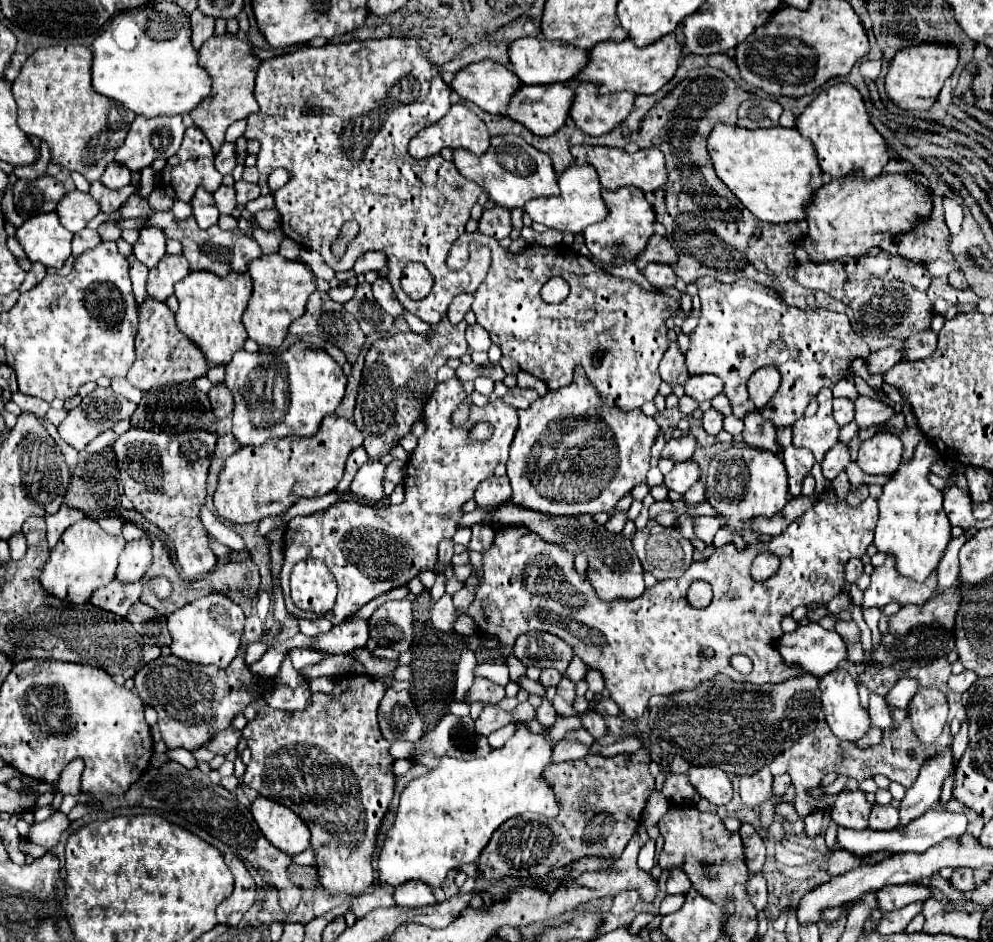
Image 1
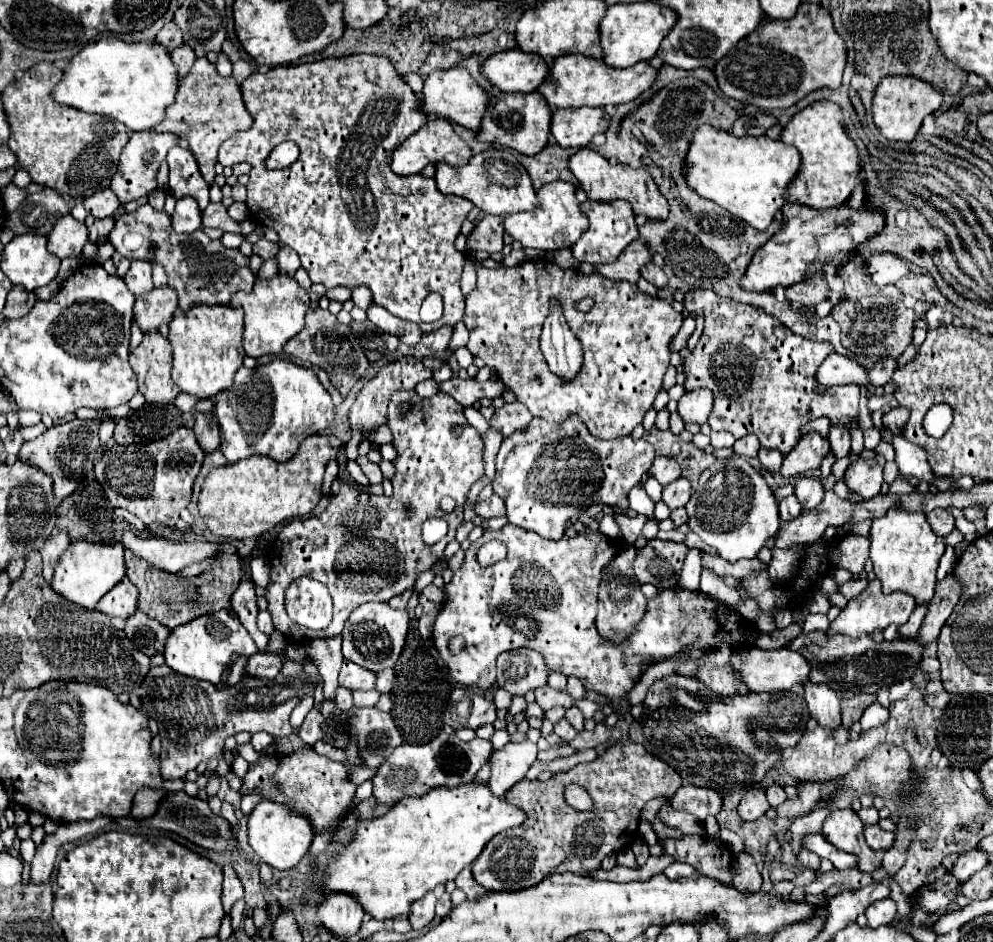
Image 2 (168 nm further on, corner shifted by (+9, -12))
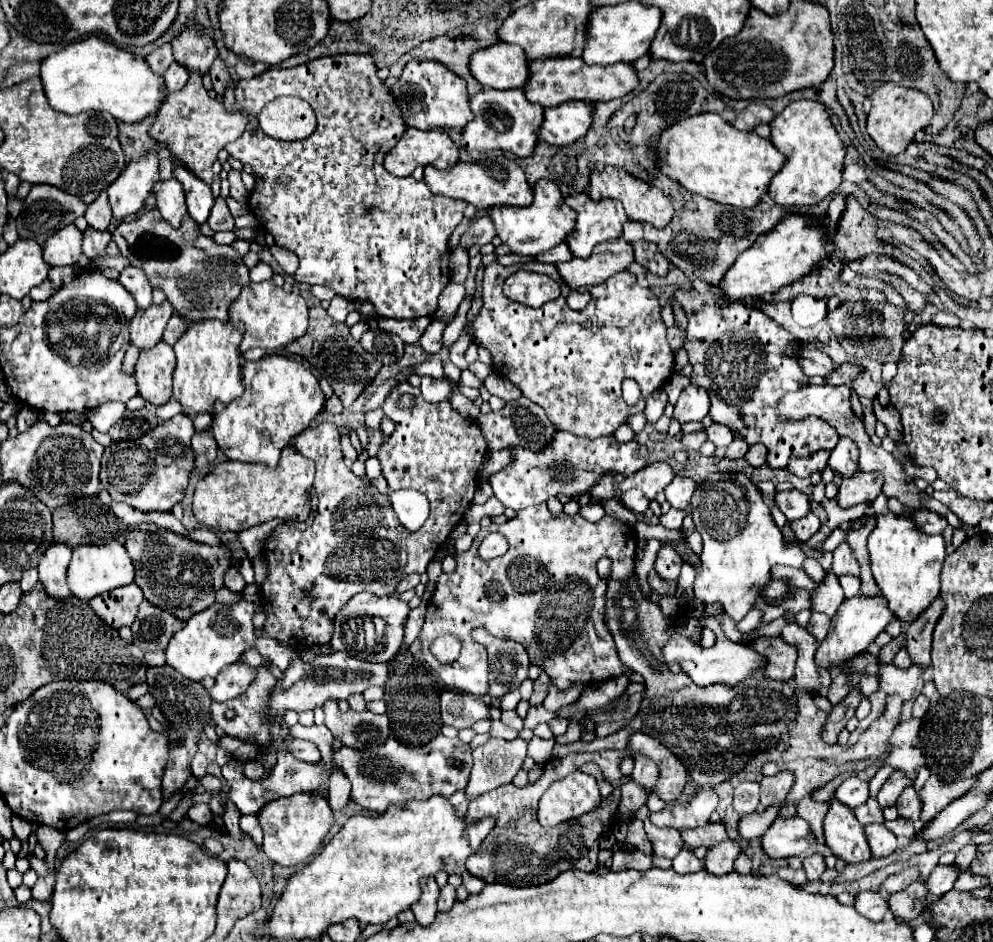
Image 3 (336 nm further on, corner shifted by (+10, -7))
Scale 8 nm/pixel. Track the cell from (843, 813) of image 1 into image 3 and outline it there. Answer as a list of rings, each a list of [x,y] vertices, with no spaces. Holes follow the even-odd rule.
[[[839,800],[831,802],[825,816],[825,844],[847,864],[859,864],[871,858],[863,826],[855,818],[853,810]]]

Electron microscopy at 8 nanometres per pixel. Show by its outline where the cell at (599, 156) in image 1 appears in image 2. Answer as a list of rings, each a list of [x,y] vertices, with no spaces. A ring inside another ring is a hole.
[[[580,149],[570,157],[570,171],[580,181],[580,187],[586,191],[590,201],[614,201],[624,199],[632,205],[634,215],[646,215],[652,221],[668,219],[668,201],[658,193],[654,179],[644,169],[630,169],[628,165],[610,165],[600,153],[592,149]]]

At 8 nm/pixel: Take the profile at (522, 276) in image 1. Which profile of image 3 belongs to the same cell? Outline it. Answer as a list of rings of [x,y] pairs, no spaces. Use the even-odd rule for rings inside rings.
[[[533,260],[533,262],[527,262],[527,264],[519,264],[519,270],[529,270],[529,272],[539,272],[539,274],[551,276],[551,278],[561,286],[561,296],[559,296],[555,302],[547,302],[545,306],[541,306],[541,308],[537,308],[537,310],[531,308],[531,306],[525,306],[525,304],[521,304],[521,302],[515,302],[515,300],[511,300],[511,298],[507,298],[507,296],[503,294],[503,282],[505,282],[513,272],[517,272],[517,266],[503,266],[503,264],[499,264],[499,262],[491,262],[491,264],[485,268],[485,274],[483,274],[483,306],[481,306],[479,314],[475,316],[475,320],[471,322],[469,336],[475,340],[477,346],[483,346],[483,348],[487,348],[487,350],[491,352],[491,356],[493,356],[493,370],[495,370],[497,374],[501,374],[503,378],[507,378],[509,382],[513,382],[513,384],[523,392],[525,398],[529,398],[531,402],[539,404],[539,406],[545,410],[545,414],[549,416],[549,420],[553,422],[553,426],[555,426],[557,430],[567,430],[567,432],[573,432],[573,434],[579,434],[579,436],[587,436],[587,438],[599,438],[599,436],[609,436],[609,434],[613,434],[621,424],[625,424],[625,422],[629,420],[629,416],[635,416],[635,414],[639,414],[639,412],[645,410],[645,398],[647,398],[651,392],[655,392],[657,388],[661,388],[661,386],[665,384],[665,380],[669,378],[669,374],[673,372],[673,352],[669,350],[667,324],[665,324],[663,318],[661,318],[661,306],[659,306],[657,296],[655,296],[649,288],[641,288],[641,286],[637,284],[637,278],[635,278],[631,272],[625,270],[625,272],[619,272],[617,276],[607,278],[603,284],[595,284],[593,288],[589,288],[591,302],[589,302],[583,310],[573,312],[573,310],[567,306],[567,302],[565,302],[565,298],[569,296],[571,290],[569,290],[569,286],[565,284],[565,280],[561,280],[561,274],[557,272],[555,264],[543,264],[543,262],[535,262],[535,260]],[[625,378],[633,378],[633,380],[639,384],[639,388],[641,388],[641,400],[639,400],[635,406],[627,406],[625,400],[623,400],[623,396],[621,396],[621,382],[623,382]]]

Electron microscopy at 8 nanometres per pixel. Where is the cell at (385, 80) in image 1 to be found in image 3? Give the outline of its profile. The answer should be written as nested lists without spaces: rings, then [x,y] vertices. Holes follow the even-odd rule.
[[[339,54],[339,56],[329,56],[329,58],[317,58],[311,60],[307,64],[295,66],[295,68],[269,68],[265,72],[261,72],[259,76],[253,76],[249,80],[239,80],[235,86],[235,100],[237,104],[249,114],[249,116],[257,116],[261,112],[261,108],[275,100],[277,96],[301,96],[305,102],[311,104],[311,108],[317,114],[317,128],[315,132],[305,138],[305,140],[297,140],[297,142],[285,142],[285,140],[275,140],[269,138],[267,134],[263,134],[263,130],[259,128],[247,128],[235,142],[227,144],[225,150],[241,160],[243,164],[251,164],[253,166],[253,176],[255,176],[255,188],[251,190],[251,198],[249,198],[249,208],[251,214],[259,220],[259,224],[265,224],[265,230],[273,234],[275,242],[281,248],[293,250],[299,256],[299,270],[295,272],[295,280],[297,282],[305,282],[305,284],[321,284],[327,288],[333,288],[337,294],[343,294],[343,298],[347,300],[369,300],[379,316],[385,318],[417,318],[417,316],[429,316],[431,320],[435,320],[435,312],[437,312],[437,298],[443,292],[443,288],[449,284],[449,236],[455,230],[455,226],[463,220],[463,210],[465,210],[465,202],[463,200],[451,200],[447,196],[437,196],[433,192],[429,192],[429,188],[425,186],[425,182],[417,182],[415,178],[407,176],[407,178],[395,178],[393,174],[389,174],[383,166],[383,158],[387,156],[387,152],[397,144],[397,140],[401,140],[403,132],[407,130],[407,124],[401,116],[401,108],[397,108],[393,94],[389,92],[389,86],[377,76],[377,66],[373,62],[373,58],[369,54]]]

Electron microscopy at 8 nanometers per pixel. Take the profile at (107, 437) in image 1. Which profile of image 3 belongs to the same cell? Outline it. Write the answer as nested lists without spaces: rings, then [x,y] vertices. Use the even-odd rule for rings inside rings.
[[[107,402],[107,404],[101,404],[93,410],[89,410],[87,418],[99,432],[107,432],[123,416],[124,412],[125,404],[123,402]]]

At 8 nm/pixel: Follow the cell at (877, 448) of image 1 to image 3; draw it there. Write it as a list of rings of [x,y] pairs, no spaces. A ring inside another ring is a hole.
[[[857,470],[853,476],[845,476],[839,484],[837,502],[841,508],[849,508],[863,502],[873,502],[883,488],[881,472],[861,472]]]

